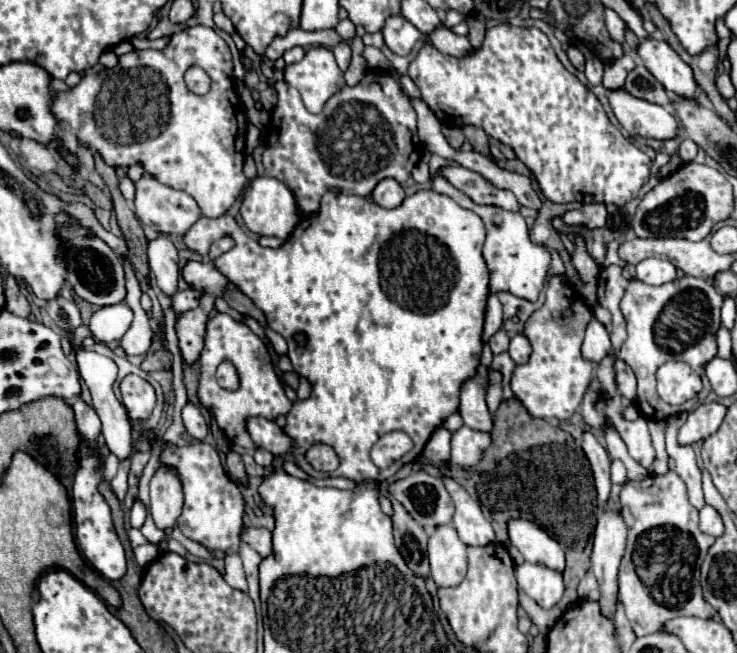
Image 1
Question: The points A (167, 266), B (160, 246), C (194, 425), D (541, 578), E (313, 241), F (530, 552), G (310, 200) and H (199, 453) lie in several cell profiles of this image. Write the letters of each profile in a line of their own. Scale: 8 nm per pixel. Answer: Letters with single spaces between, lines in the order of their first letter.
A B
C
D
E
F
G
H

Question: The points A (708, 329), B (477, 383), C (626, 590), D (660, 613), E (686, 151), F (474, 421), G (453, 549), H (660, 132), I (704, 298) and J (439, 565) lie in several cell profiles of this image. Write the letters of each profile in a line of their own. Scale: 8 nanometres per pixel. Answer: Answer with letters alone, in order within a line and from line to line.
A I
B F
C D
E
G J
H

